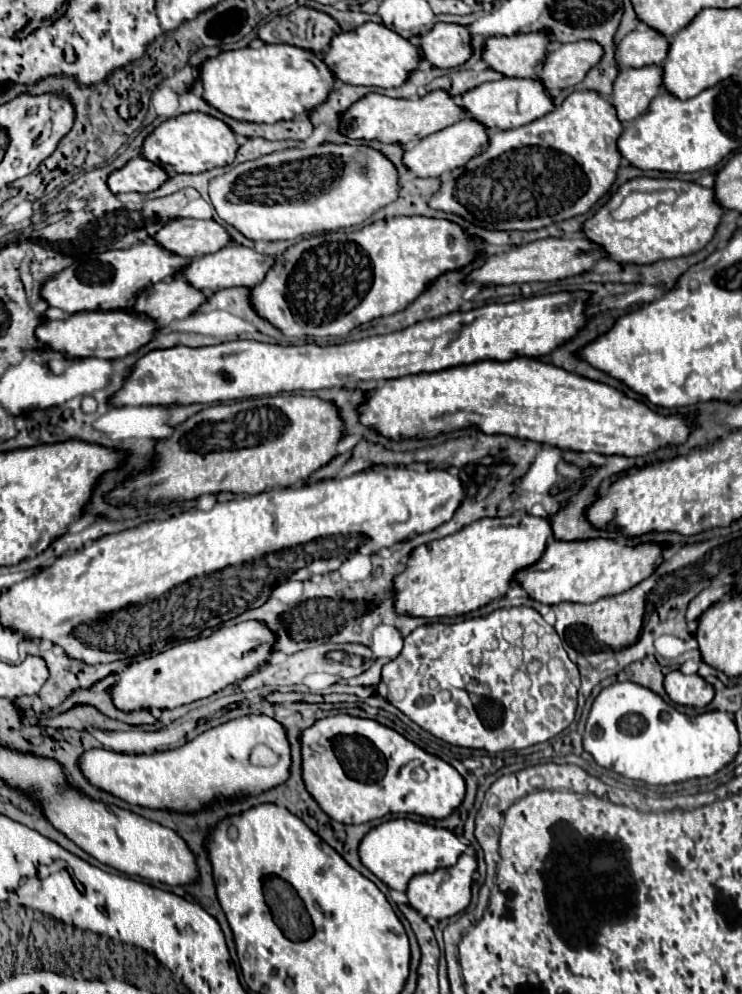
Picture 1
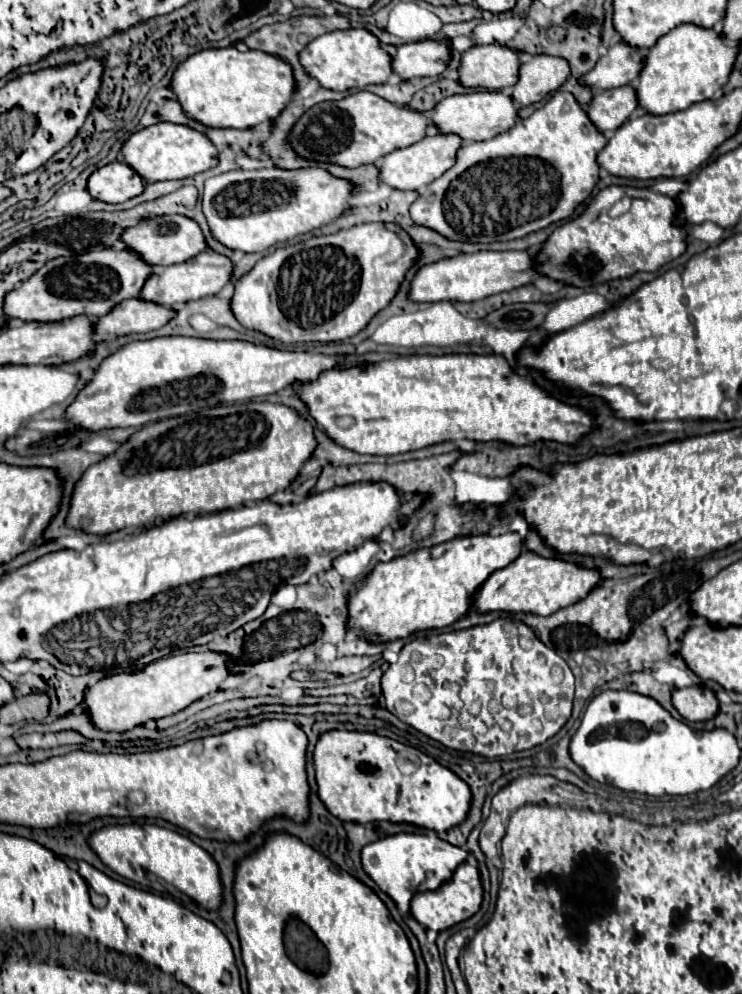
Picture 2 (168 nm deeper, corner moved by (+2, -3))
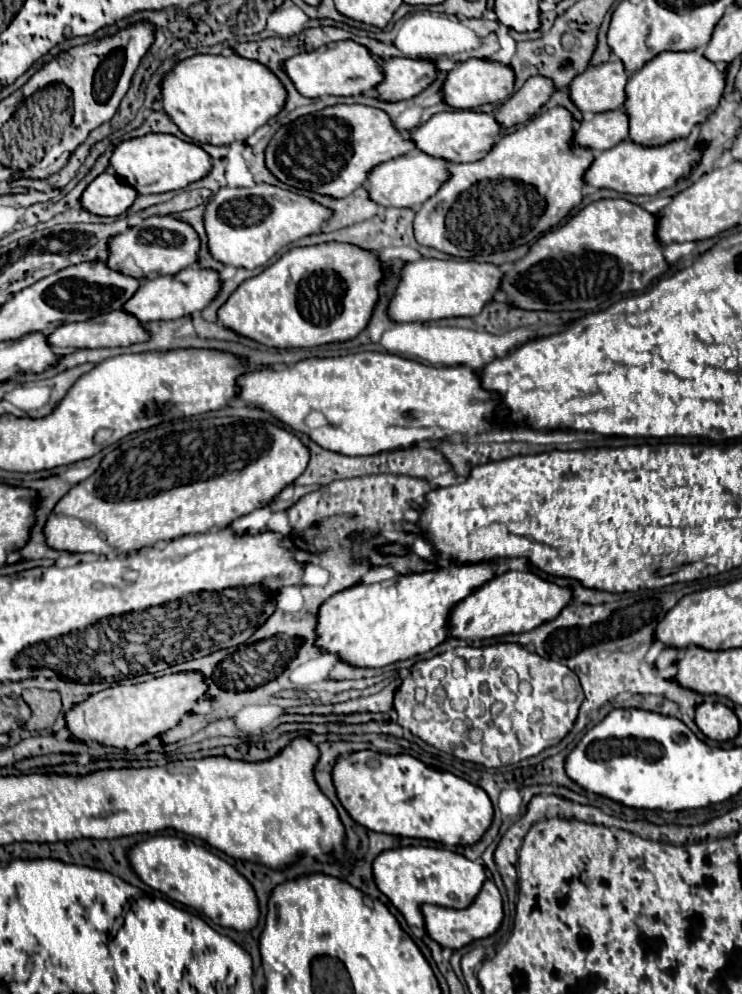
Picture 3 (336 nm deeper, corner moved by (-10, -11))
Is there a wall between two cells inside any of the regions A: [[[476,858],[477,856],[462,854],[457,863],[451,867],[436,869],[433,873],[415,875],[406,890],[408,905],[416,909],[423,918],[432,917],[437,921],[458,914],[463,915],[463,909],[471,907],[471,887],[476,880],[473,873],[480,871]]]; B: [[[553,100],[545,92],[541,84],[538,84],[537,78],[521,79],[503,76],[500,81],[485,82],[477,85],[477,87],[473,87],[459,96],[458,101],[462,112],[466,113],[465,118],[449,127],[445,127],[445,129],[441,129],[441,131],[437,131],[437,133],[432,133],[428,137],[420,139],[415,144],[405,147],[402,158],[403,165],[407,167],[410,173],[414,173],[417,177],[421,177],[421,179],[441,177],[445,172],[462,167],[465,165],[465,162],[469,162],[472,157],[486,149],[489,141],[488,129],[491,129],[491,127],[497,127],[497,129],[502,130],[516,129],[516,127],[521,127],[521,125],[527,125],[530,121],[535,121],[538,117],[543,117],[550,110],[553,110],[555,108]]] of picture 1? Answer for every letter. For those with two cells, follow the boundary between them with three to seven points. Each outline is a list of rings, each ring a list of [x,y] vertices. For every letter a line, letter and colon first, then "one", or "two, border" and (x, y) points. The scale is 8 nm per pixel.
A: one
B: two, border (466, 115), (477, 122), (487, 129)

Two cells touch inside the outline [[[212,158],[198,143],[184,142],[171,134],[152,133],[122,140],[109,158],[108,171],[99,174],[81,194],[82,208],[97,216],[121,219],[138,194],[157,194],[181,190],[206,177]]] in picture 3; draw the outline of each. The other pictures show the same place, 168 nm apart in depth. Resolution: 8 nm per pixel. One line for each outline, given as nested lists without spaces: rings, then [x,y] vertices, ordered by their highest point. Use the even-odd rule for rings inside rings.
[[[152,133],[125,139],[115,145],[108,169],[138,194],[157,194],[185,188],[206,177],[211,166],[211,156],[198,143],[184,142],[171,134]]]
[[[111,170],[99,174],[81,194],[82,208],[97,216],[121,219],[131,207],[138,192],[122,181]]]

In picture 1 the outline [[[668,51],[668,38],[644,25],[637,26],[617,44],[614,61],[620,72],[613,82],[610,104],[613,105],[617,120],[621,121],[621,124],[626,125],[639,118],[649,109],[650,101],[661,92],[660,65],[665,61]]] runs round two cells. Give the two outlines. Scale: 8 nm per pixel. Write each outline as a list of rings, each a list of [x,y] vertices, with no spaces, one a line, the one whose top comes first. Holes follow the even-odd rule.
[[[637,26],[617,44],[614,61],[621,72],[624,68],[641,69],[660,66],[669,51],[668,38],[650,27]]]
[[[661,66],[648,68],[624,68],[613,82],[610,104],[617,120],[628,124],[649,109],[650,101],[661,92]]]

